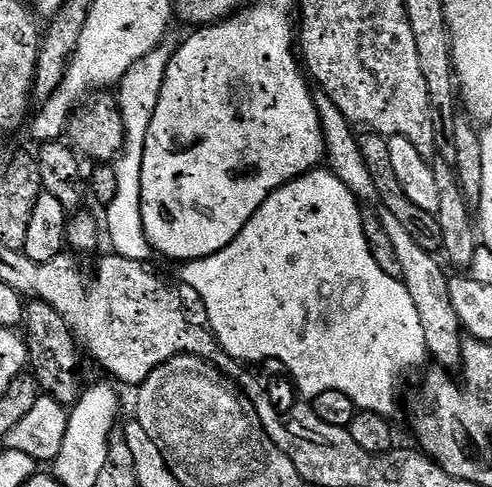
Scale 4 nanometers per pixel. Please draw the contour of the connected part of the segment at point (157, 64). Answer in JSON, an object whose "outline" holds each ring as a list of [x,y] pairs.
{"outline":[[[172,35],[162,39],[160,44],[150,51],[149,55],[134,63],[117,86],[116,102],[120,110],[120,117],[124,127],[124,150],[114,162],[118,175],[118,191],[114,195],[114,203],[106,207],[108,225],[106,221],[106,241],[112,244],[111,252],[117,257],[125,257],[131,261],[147,262],[148,256],[153,256],[154,250],[149,245],[144,228],[142,227],[142,155],[146,143],[146,132],[150,127],[150,120],[154,117],[154,110],[158,105],[158,95],[161,94],[162,81],[165,78],[166,67],[176,53],[179,45],[177,38]]]}

